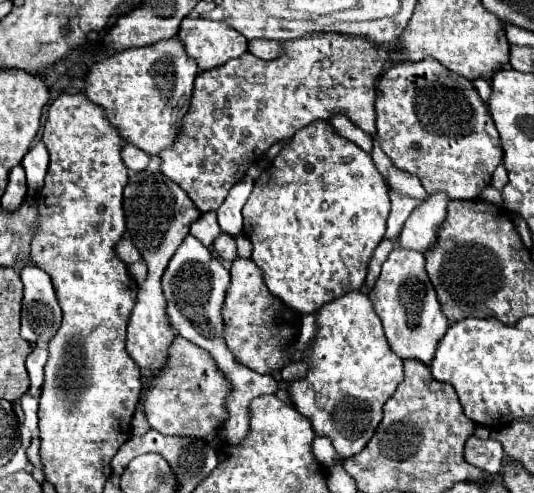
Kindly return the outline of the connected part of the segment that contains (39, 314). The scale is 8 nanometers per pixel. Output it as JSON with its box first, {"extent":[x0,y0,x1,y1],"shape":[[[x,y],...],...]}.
{"extent":[20,265,62,343],"shape":[[[26,265],[20,271],[24,283],[24,301],[22,301],[22,339],[30,343],[50,341],[60,327],[62,311],[52,287],[48,273],[36,265]]]}

